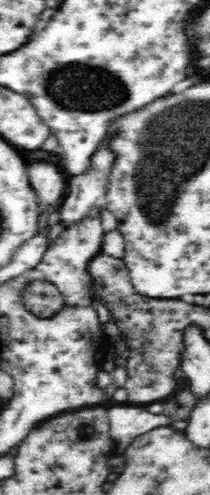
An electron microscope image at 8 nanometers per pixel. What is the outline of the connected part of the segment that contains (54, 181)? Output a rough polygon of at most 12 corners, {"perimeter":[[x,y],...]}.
{"perimeter":[[44,162],[28,168],[39,214],[60,205],[66,180]]}

